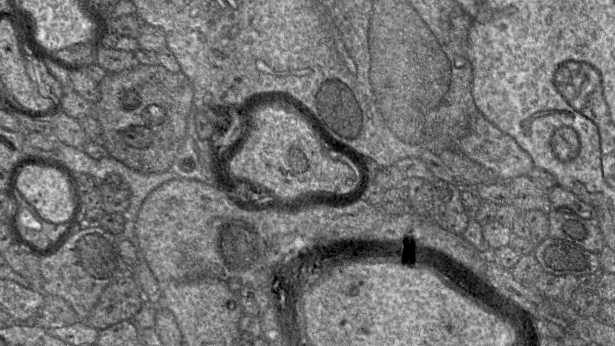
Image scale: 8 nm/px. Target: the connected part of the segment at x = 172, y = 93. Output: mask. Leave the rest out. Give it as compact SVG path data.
M138 64L129 70L107 73L98 87L99 99L93 105L93 114L100 124L100 143L108 156L145 174L170 170L186 136L188 118L193 111L193 88L188 78L181 71L172 73L159 64Z

